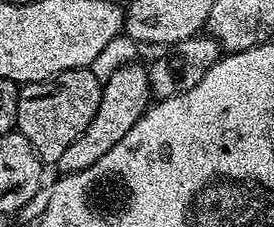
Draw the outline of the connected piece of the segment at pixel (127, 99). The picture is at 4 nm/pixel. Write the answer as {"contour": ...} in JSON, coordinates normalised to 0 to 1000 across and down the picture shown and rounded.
{"contour":[[[500,286],[449,291],[376,361],[347,529],[332,529],[332,546],[318,546],[303,599],[288,599],[288,617],[274,617],[274,634],[241,652],[230,687],[215,687],[215,705],[201,722],[223,767],[270,767],[303,758],[303,740],[332,740],[332,722],[347,722],[347,705],[391,687],[391,670],[405,670],[405,652],[420,652],[420,634],[434,634],[434,617],[449,617],[449,599],[464,599],[464,581],[478,581],[478,564],[493,564],[493,546],[544,480],[551,463],[544,313],[526,286]]]}

